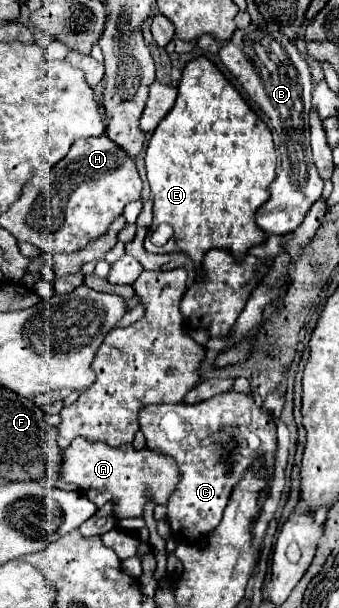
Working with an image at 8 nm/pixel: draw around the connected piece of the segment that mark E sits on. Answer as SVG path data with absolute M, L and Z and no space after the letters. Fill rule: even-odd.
M206 57L190 61L182 71L178 99L150 137L146 149L146 171L154 195L154 221L150 231L160 223L174 227L174 237L164 247L156 247L146 239L144 249L148 253L186 253L192 259L194 273L198 273L202 271L204 253L210 249L226 249L234 253L234 259L244 259L250 247L266 243L266 233L256 225L254 215L270 199L268 187L276 177L276 149L272 133L240 97L236 87Z

